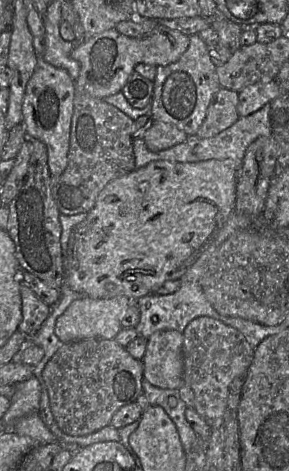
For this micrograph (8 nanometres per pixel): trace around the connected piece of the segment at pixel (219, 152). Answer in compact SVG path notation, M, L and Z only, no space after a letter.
M267 103L261 109L248 116L239 116L238 120L233 125L213 137L199 138L196 135L188 136L184 142L157 152L150 151L146 147L144 138L133 138L135 167L138 169L151 161L156 160L168 160L171 162L199 162L210 159L232 159L237 163L239 172L248 146L259 137L272 136L270 109L271 103Z

